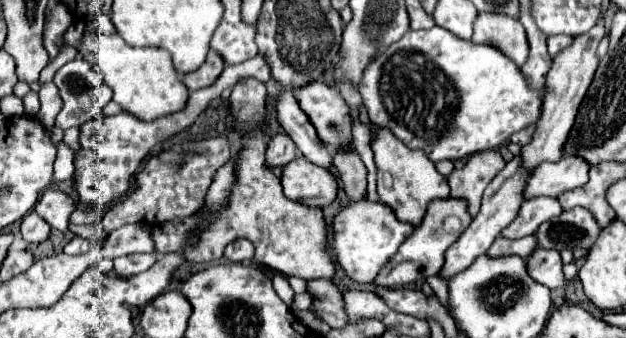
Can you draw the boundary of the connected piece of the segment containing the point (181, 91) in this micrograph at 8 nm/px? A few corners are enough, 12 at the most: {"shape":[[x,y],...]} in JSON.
{"shape":[[86,32],[80,56],[112,100],[150,122],[188,90],[160,48]]}

